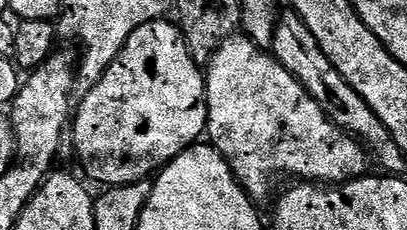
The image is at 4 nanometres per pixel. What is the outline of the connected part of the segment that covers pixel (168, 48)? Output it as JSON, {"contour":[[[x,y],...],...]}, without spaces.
{"contour":[[[168,20],[147,21],[135,29],[114,63],[110,63],[107,71],[87,90],[88,94],[81,101],[79,98],[75,106],[70,141],[72,137],[76,153],[80,156],[80,165],[84,168],[83,176],[89,182],[101,181],[101,186],[111,187],[151,178],[173,157],[205,136],[208,127],[205,74],[193,59],[179,24]]]}

